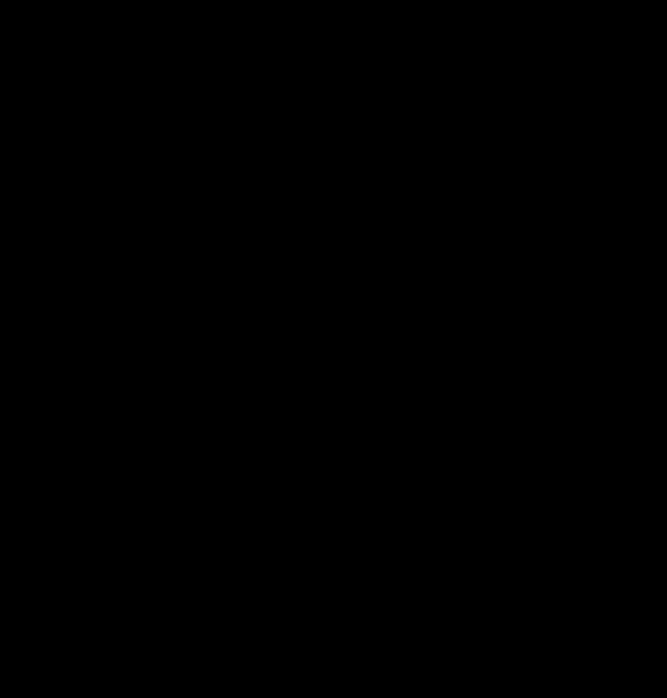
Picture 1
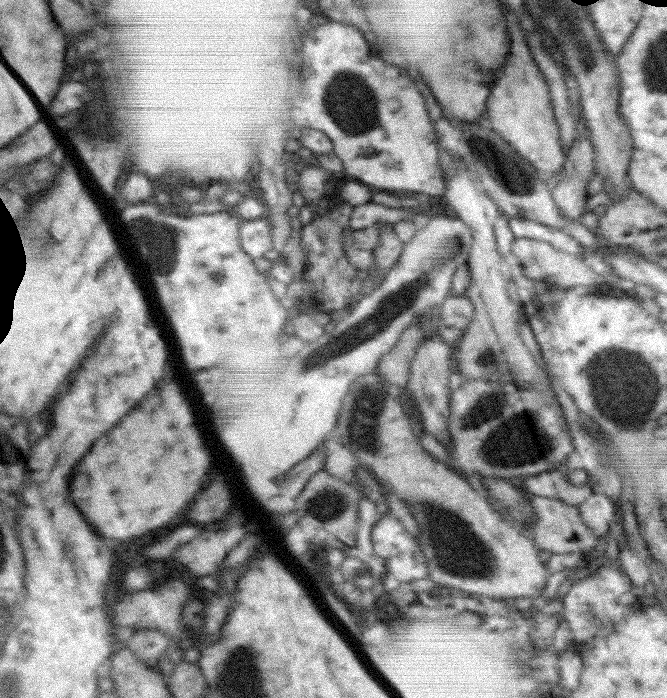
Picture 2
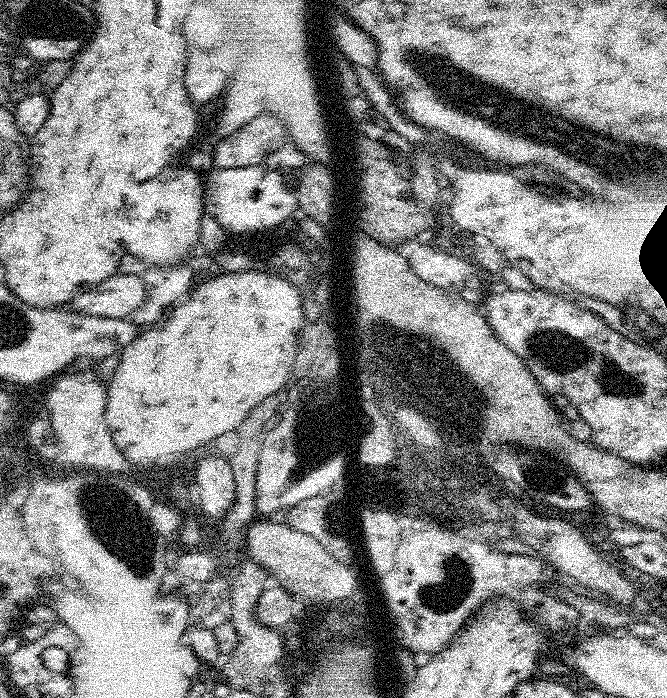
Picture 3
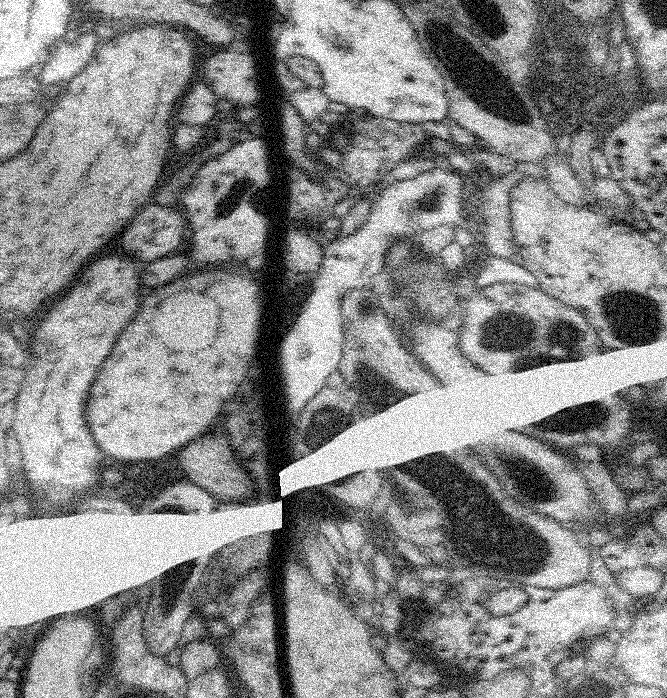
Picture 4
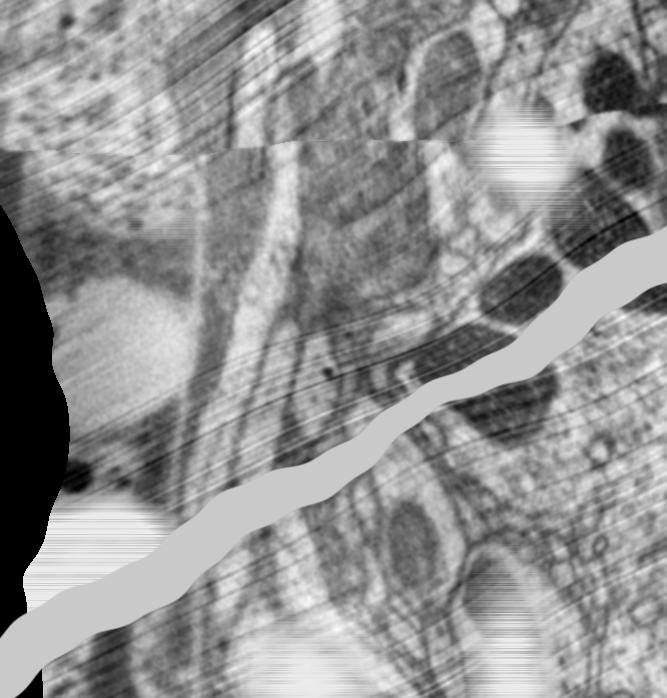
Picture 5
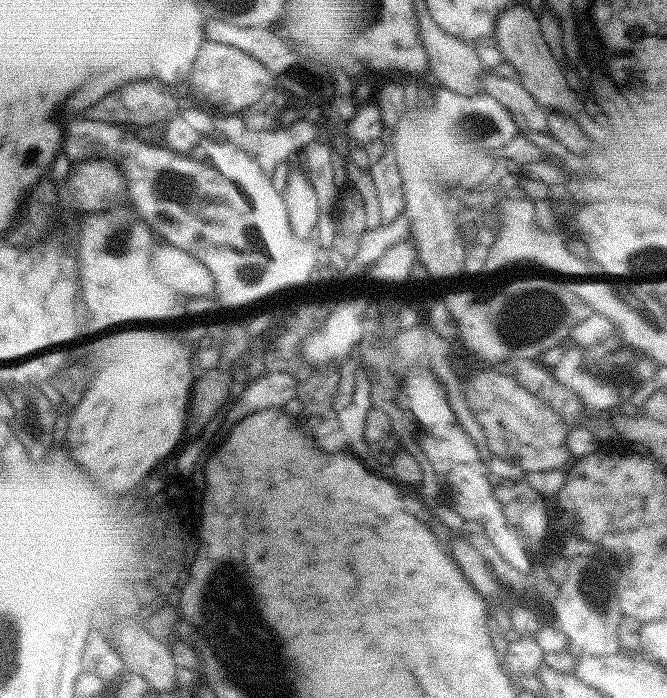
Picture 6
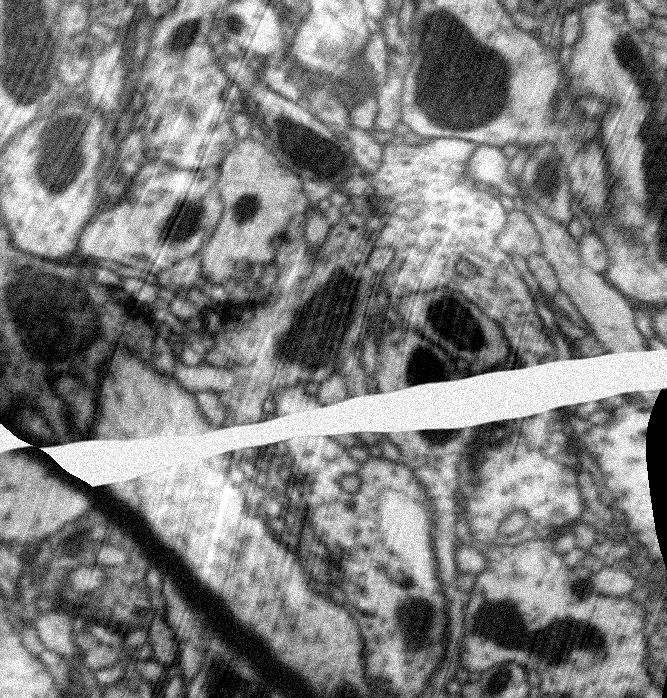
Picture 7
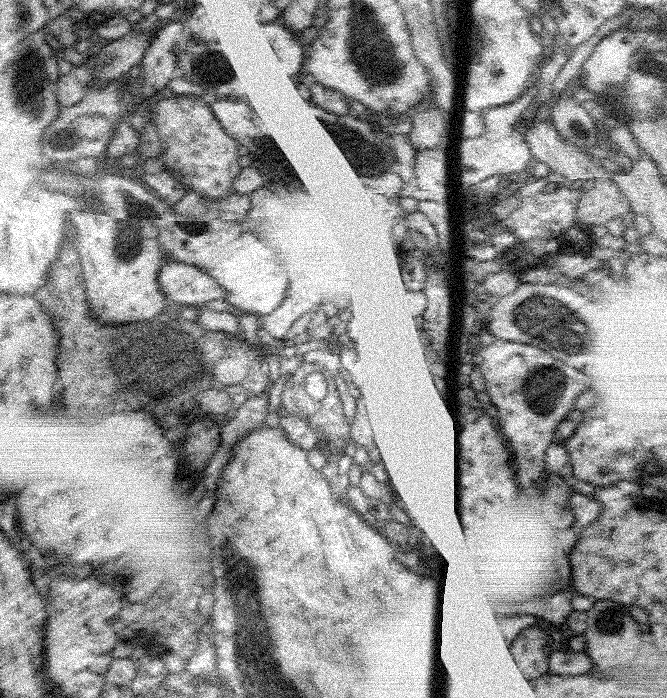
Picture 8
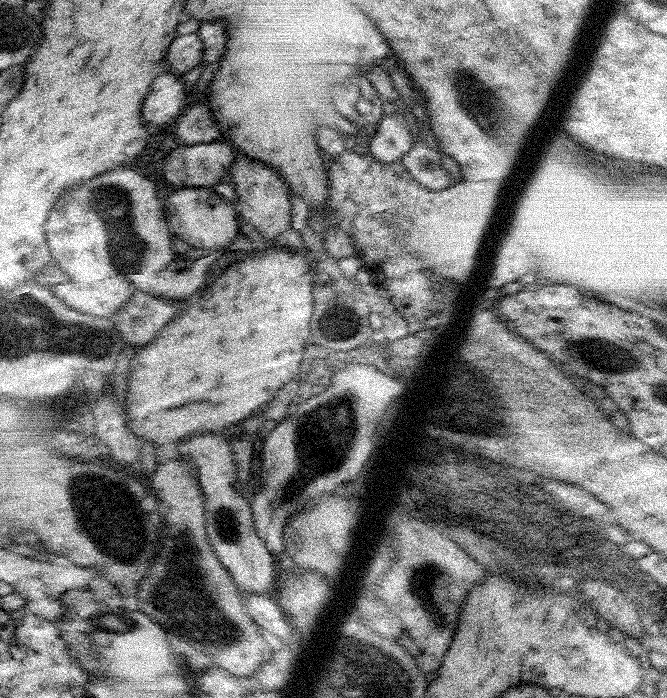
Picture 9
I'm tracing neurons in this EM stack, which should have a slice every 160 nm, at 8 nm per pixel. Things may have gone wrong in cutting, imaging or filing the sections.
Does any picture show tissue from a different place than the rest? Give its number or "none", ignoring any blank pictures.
5

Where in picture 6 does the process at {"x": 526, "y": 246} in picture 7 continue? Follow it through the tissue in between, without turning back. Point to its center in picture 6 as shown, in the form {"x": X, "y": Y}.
{"x": 570, "y": 135}

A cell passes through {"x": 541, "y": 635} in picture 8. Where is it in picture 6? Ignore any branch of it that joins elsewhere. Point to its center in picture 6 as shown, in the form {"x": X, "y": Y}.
{"x": 523, "y": 660}

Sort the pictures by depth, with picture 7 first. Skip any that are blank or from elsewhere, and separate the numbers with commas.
7, 8, 6, 2, 4, 3, 9

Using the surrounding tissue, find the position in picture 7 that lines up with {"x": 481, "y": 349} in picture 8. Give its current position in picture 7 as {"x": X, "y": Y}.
{"x": 379, "y": 344}

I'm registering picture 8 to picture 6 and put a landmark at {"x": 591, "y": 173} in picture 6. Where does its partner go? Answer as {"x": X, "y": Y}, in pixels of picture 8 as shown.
{"x": 616, "y": 217}

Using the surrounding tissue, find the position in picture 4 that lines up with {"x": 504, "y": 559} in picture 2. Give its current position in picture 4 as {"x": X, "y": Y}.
{"x": 536, "y": 537}

